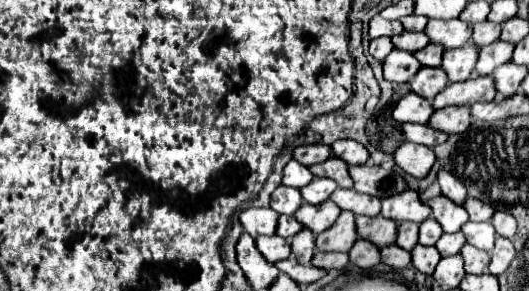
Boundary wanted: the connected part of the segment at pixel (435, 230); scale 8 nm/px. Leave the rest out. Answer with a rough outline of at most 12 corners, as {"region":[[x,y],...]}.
{"region":[[434,217],[420,223],[422,245],[436,245],[442,227]]}

